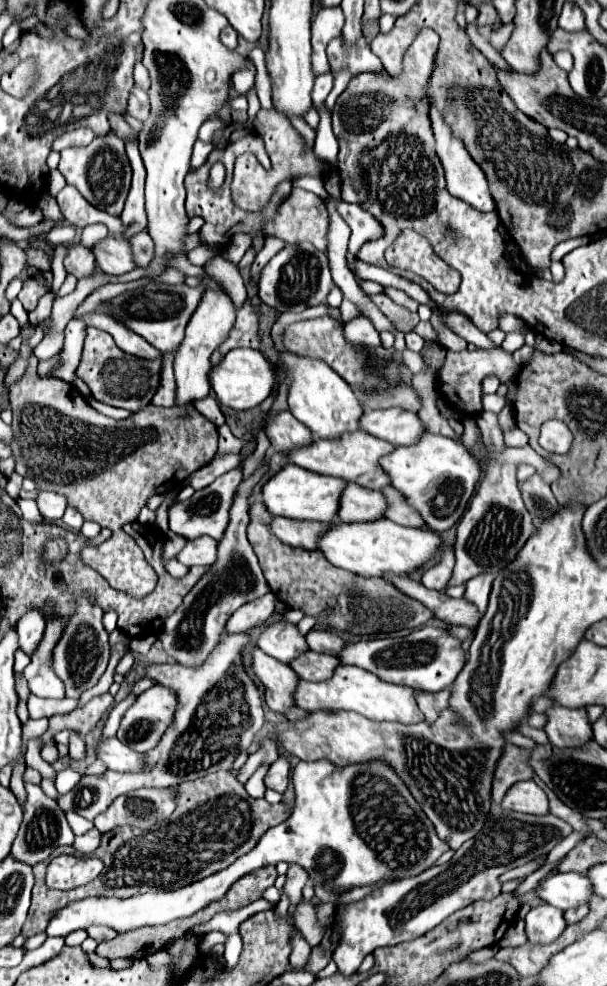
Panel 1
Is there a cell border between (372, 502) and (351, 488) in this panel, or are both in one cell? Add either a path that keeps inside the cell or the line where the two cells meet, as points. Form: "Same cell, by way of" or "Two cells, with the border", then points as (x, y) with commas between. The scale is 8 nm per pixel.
Same cell, by way of (362, 499)

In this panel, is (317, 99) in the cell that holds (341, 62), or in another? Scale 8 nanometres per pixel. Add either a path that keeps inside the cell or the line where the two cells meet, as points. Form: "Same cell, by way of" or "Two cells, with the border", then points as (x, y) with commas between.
Two cells, with the border (318, 110), (321, 106), (324, 106), (325, 100), (328, 98), (333, 87), (334, 72), (331, 68)

